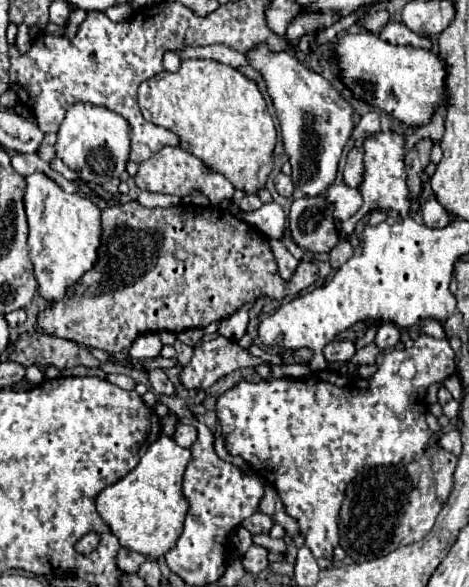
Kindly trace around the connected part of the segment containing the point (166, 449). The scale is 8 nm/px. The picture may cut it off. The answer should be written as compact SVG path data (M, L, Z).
M161 435L127 476L107 486L97 496L97 510L101 518L109 524L111 532L123 546L155 560L177 544L189 508L181 492L183 474L189 460L189 448L181 448L171 437Z

